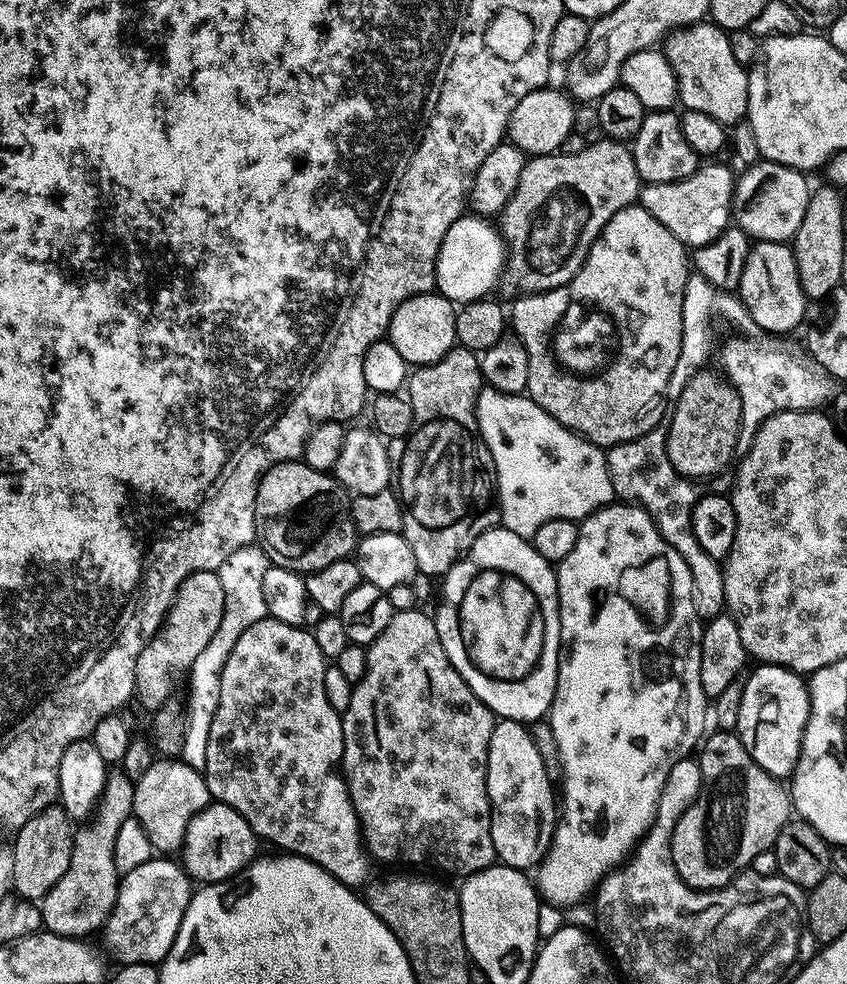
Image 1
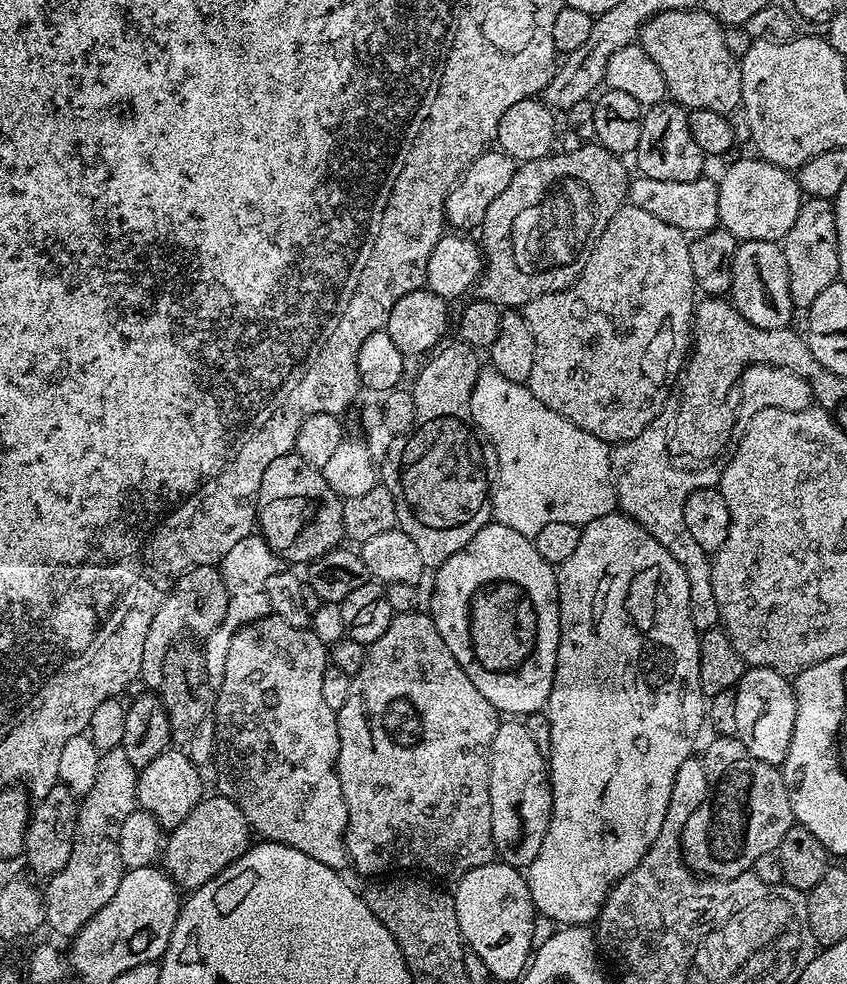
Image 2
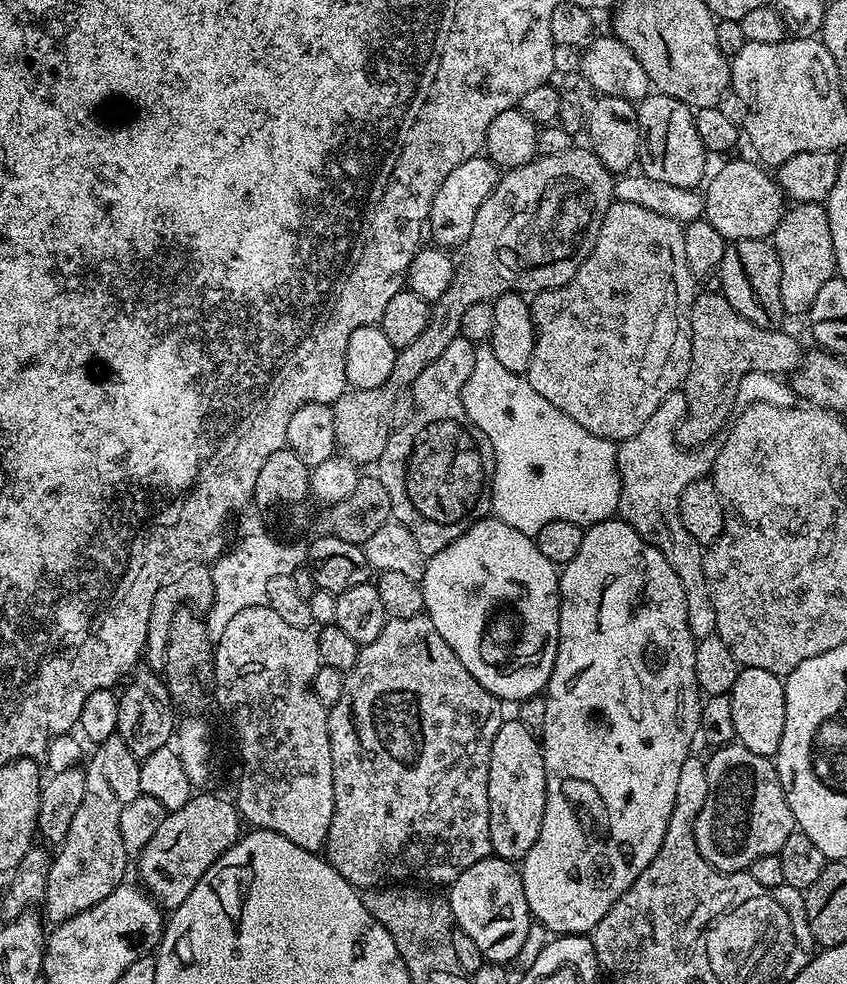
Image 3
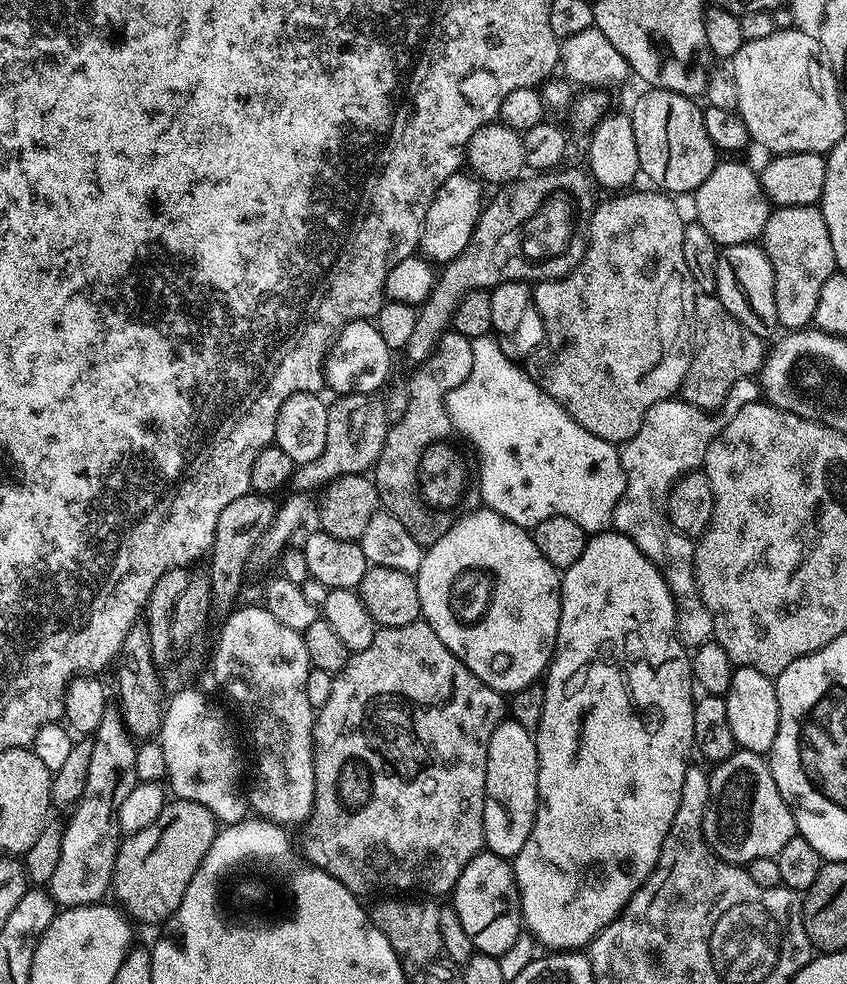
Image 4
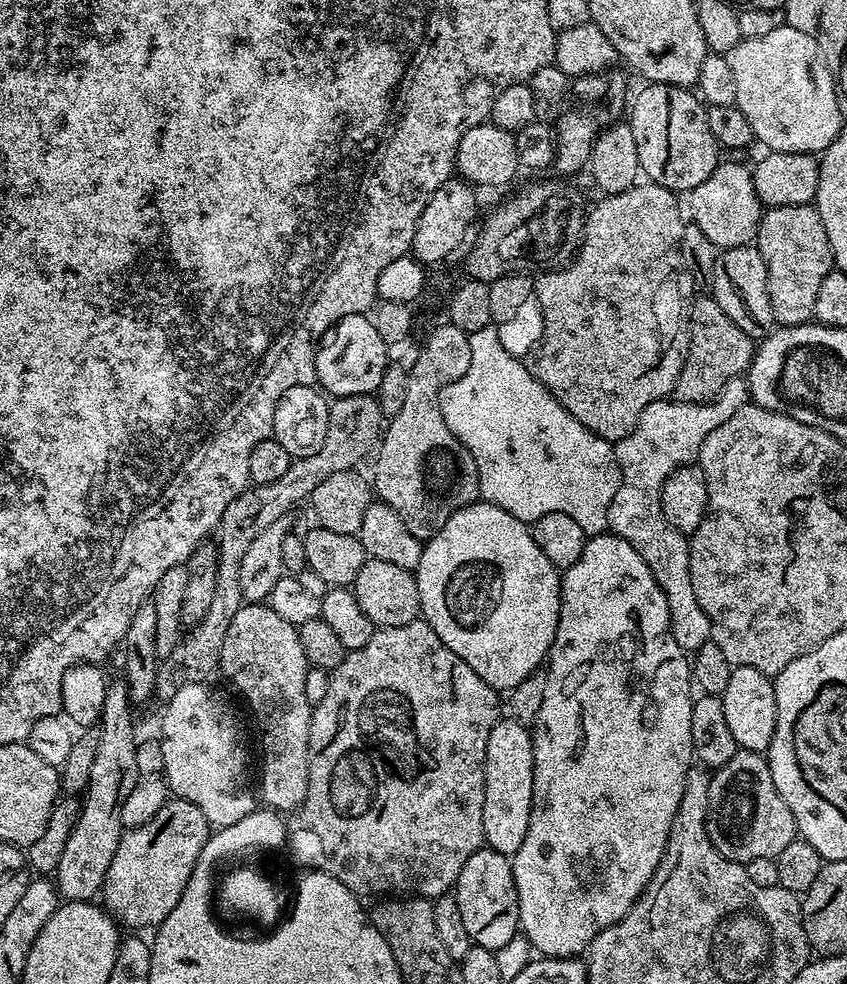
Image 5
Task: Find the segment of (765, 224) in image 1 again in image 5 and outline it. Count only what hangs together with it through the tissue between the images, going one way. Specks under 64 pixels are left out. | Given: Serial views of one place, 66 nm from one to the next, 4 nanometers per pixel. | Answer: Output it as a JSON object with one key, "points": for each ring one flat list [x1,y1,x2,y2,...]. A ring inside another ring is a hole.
{"points":[[747,163,742,165,717,164,715,170,710,174,710,178,706,178,706,182,694,186,691,192,687,193,686,208,687,211,688,208,692,211,691,223,696,224,698,230,702,230,702,234,706,234,706,238,710,238,710,242,717,250,751,245,758,234,762,205,754,190,752,173]]}

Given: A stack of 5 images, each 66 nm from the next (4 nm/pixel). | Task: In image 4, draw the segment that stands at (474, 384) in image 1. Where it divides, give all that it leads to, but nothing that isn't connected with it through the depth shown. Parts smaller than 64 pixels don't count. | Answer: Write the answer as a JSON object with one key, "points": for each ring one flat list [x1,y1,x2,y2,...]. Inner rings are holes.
{"points":[[454,330,444,333,438,346,421,364,415,365,412,377,406,380,408,385,408,401,406,414,402,414,402,422,391,425,386,440,392,440,392,476,414,476,414,460,422,460,422,454,430,445,443,441,447,432,453,431,452,419,448,413,446,398,450,390,462,386,466,378,470,378,470,370,474,366,474,350,472,341],[422,448,422,454,418,454],[408,468,408,470,406,470],[406,470,406,474,404,474]]}

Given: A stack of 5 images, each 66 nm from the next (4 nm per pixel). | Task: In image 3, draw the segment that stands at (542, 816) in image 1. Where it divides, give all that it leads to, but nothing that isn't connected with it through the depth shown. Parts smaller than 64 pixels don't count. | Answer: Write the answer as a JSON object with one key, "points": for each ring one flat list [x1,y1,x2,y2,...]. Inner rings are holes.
{"points":[[519,718,505,719,504,725,494,734,494,746,490,750,490,774,488,775,488,797,490,798,490,842,492,851,504,860,523,861,524,855,538,842,538,830,542,830,542,814,546,810,546,766,541,741]]}

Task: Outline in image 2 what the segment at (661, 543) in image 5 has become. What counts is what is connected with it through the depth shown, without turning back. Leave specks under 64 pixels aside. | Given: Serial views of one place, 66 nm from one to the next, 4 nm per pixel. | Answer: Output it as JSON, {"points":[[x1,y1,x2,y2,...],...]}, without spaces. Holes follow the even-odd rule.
{"points":[[666,406,654,418,654,422,650,422,650,426,638,434,638,438,630,438,612,448,612,482,616,486,619,511,638,522,638,526,645,528,658,542,662,542,662,546,666,546,666,550,678,558,678,566,686,570,686,578,690,582,690,614,696,631,703,634,720,624,718,602,714,598,712,561,709,553,704,552,698,542,694,542,690,530,686,530,684,507,693,488,707,488,710,480,700,472,693,476,688,472,679,472,672,465,668,433,669,422,675,416,676,408]]}

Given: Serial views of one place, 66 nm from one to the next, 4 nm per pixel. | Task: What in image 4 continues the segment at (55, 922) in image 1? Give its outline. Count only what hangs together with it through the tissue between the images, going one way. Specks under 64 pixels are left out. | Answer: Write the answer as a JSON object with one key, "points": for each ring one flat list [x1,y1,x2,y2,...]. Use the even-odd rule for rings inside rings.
{"points":[[110,704,102,722,91,737,90,774,86,774,86,790,76,807,71,809,68,825,62,828,61,858,46,891,61,909,86,906,105,899,114,884,116,859,122,833,118,822,118,806,138,783,136,775,137,741,126,730,120,709]]}

